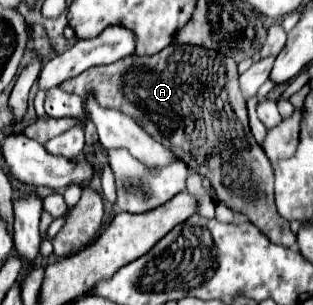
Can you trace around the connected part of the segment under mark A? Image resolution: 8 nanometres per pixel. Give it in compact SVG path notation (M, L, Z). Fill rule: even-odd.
M169 45L151 57L129 55L111 65L91 67L63 81L59 87L83 99L93 91L101 105L129 113L161 145L181 157L189 169L207 177L219 199L233 213L245 215L271 243L283 247L295 245L289 221L277 213L273 167L249 129L245 97L239 89L239 73L233 57L197 45Z

